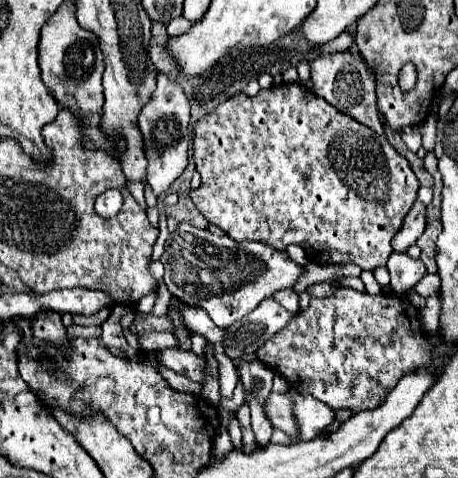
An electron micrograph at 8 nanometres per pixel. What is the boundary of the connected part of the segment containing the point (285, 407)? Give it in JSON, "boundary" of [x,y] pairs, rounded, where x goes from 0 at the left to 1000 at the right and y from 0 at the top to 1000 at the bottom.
{"boundary":[[[587,822],[583,839],[579,839],[579,868],[587,872],[592,889],[622,902],[631,914],[648,910],[648,889],[640,889],[640,864],[635,864],[631,847],[631,822],[609,826],[609,822]]]}

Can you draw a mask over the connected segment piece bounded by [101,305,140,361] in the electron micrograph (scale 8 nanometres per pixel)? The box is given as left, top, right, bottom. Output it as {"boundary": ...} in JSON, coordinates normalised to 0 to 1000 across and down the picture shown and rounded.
{"boundary":[[[251,638],[251,646],[242,646],[242,663],[221,680],[221,684],[225,684],[221,709],[225,709],[225,718],[229,718],[234,726],[255,726],[255,730],[273,736],[282,751],[303,755],[303,743],[277,722],[277,713],[273,713],[273,705],[269,705],[269,692],[264,692],[264,680],[260,680],[260,667],[264,667],[264,659],[269,659],[273,651],[277,651],[277,646],[273,646],[269,638]]]}

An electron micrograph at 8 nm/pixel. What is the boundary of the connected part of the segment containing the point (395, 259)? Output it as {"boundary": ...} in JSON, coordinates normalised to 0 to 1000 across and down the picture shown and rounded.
{"boundary":[[[854,529],[845,546],[845,567],[854,571],[854,605],[862,613],[884,613],[902,605],[928,575],[928,550],[897,542],[889,529]]]}

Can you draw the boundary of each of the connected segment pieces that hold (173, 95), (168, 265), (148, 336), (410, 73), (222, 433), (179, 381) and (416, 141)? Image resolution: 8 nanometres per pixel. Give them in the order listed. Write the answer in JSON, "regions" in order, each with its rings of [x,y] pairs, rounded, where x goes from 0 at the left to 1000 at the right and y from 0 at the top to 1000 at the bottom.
{"regions":[[[[343,149],[343,186],[334,190],[330,207],[303,232],[303,274],[312,282],[312,316],[321,328],[321,379],[338,408],[356,408],[369,387],[404,358],[408,349],[408,274],[413,274],[413,228],[417,215],[391,174],[373,169],[360,153]]],[[[391,467],[365,496],[352,550],[360,559],[356,588],[369,613],[400,638],[443,642],[474,684],[500,684],[509,672],[548,655],[579,621],[592,621],[609,605],[640,600],[662,571],[662,559],[640,550],[622,525],[561,504],[522,508],[496,492],[474,496],[417,467]]],[[[332,695],[301,699],[306,726],[314,734],[347,732],[347,726],[386,726],[386,707],[373,695]]],[[[884,136],[878,140],[871,153],[871,180],[880,190],[895,190],[906,180],[910,169],[910,157],[906,157],[906,144],[897,136]]],[[[480,897],[465,921],[465,933],[472,958],[489,956],[491,950],[500,948],[500,944],[509,939],[502,910],[493,897]]],[[[349,764],[345,770],[354,789],[369,801],[369,805],[393,820],[408,820],[434,828],[439,822],[441,805],[437,801],[417,797],[402,785],[382,780],[380,776]]],[[[884,266],[884,270],[876,274],[876,287],[880,287],[884,303],[889,303],[902,320],[910,320],[910,312],[919,308],[919,278],[915,278],[915,270],[910,270],[910,266]]]]}

